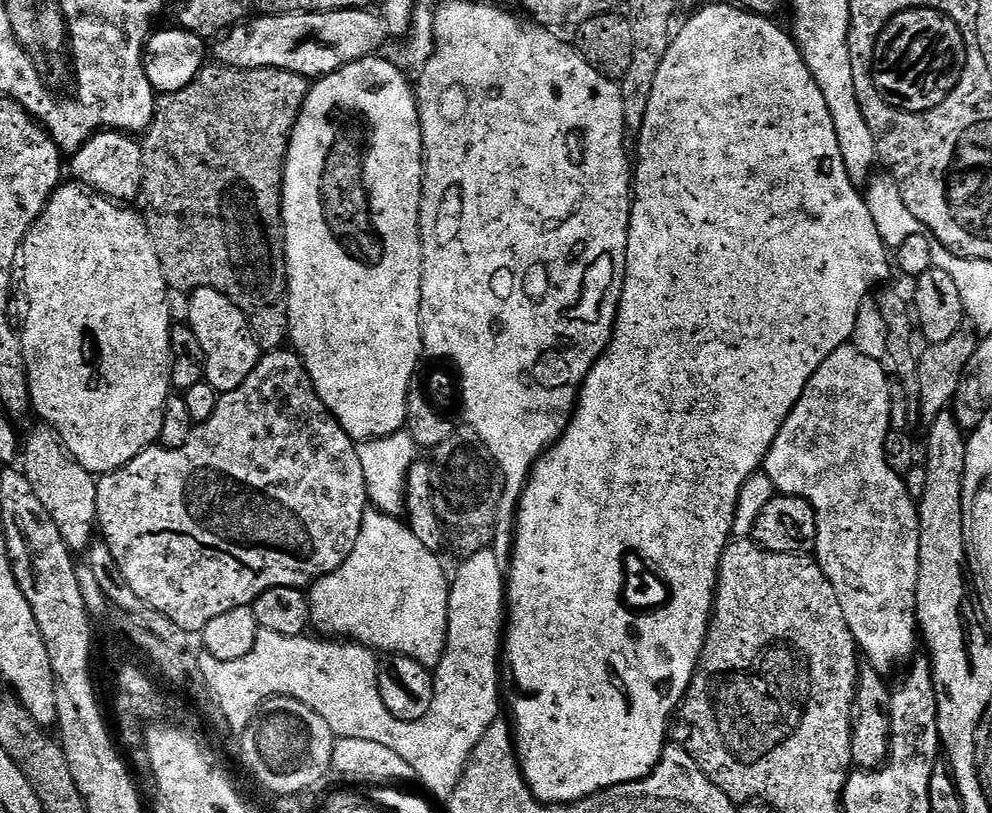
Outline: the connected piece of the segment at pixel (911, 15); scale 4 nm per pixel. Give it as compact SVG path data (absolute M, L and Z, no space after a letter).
M932 8L898 13L885 26L878 44L882 49L878 56L880 91L893 106L907 112L925 112L941 104L960 81L968 60L962 30L949 16Z

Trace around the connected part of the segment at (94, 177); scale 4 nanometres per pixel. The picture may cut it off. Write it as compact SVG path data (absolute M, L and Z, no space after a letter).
M105 130L95 132L77 152L71 153L73 181L117 202L132 202L139 197L144 177L144 149L135 135Z

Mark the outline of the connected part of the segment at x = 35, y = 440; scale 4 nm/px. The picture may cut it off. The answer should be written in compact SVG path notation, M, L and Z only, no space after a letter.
M45 424L38 425L22 446L22 471L34 493L50 512L62 540L74 554L85 553L93 543L97 527L97 477L70 454L61 436Z

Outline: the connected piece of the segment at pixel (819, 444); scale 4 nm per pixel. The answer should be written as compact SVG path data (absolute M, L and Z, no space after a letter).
M851 342L843 344L806 382L806 390L802 390L802 398L790 410L786 422L782 422L782 430L778 430L778 438L770 446L770 450L764 459L762 470L770 478L770 482L776 488L777 493L782 496L800 496L810 506L816 515L818 534L816 535L816 546L814 559L820 569L830 578L830 586L834 586L834 594L838 594L838 603L842 605L842 614L846 614L846 626L850 626L850 634L854 634L856 647L862 653L867 667L878 670L878 674L885 678L891 677L891 672L899 664L907 665L917 655L918 648L918 625L916 623L916 587L918 586L918 538L920 537L920 509L914 499L914 492L904 485L905 477L901 473L890 470L890 462L886 462L886 434L891 429L891 379L889 369L881 361L874 358L866 358L862 350L858 350Z

